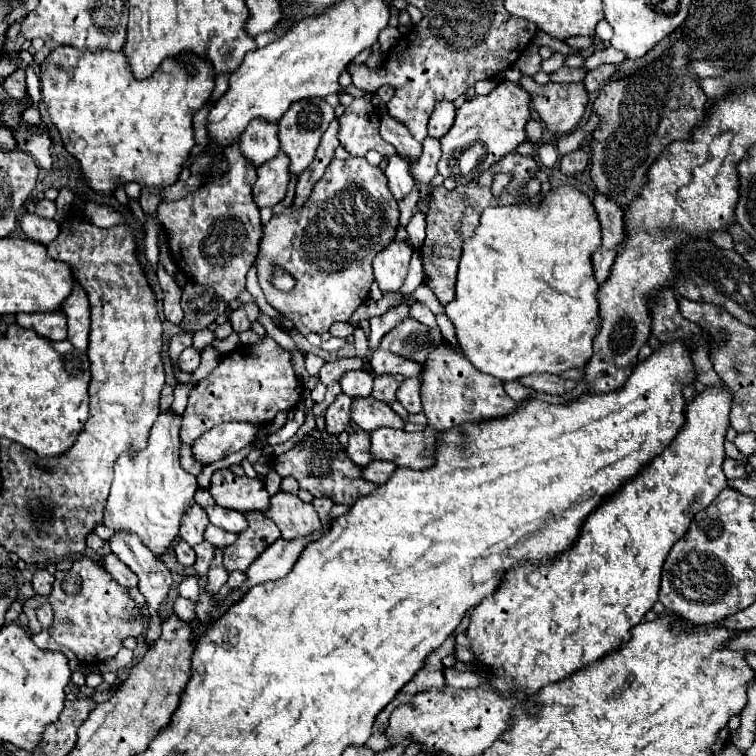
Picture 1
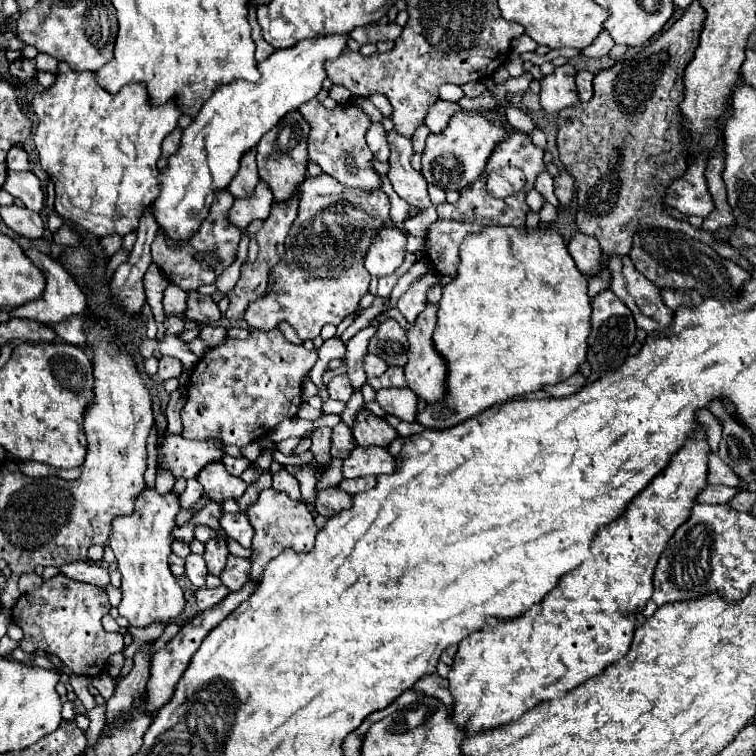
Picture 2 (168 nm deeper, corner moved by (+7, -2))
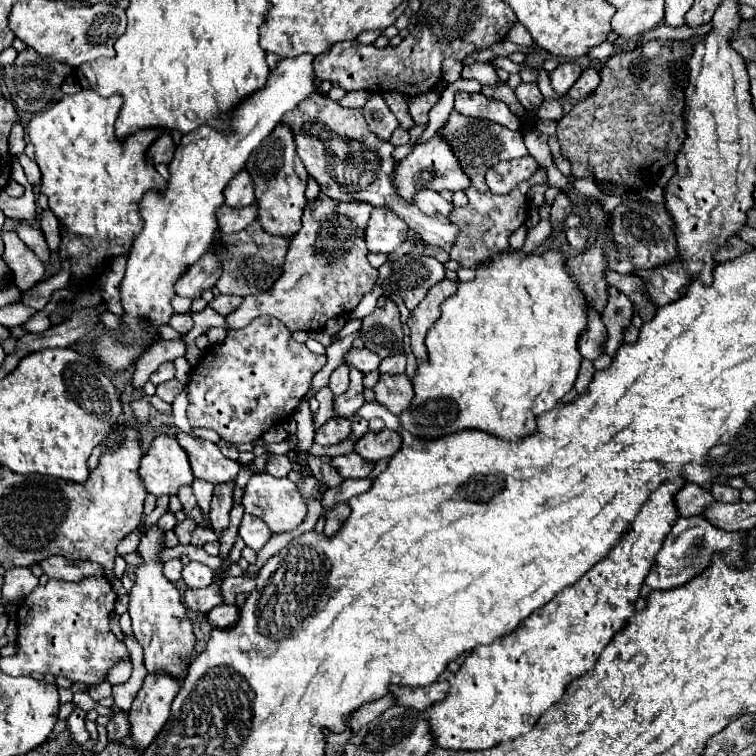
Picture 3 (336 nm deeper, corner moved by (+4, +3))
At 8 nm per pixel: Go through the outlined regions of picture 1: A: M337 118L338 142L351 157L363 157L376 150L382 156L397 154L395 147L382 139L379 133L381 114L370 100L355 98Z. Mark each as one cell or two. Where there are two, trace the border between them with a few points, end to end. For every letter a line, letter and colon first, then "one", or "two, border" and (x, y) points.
A: one

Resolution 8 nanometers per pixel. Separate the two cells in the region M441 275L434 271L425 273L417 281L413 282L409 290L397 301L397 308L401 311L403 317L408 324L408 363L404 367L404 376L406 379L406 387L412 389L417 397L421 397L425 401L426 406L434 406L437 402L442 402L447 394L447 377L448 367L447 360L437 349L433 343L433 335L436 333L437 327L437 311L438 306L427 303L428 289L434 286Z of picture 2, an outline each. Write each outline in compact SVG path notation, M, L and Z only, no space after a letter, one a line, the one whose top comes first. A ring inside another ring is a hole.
M434 271L425 273L423 277L421 276L417 281L413 282L409 290L397 301L396 307L399 308L399 311L406 319L408 328L414 325L414 321L426 309L428 289L434 286L439 279L441 279L439 273Z
M427 304L426 309L420 313L414 325L408 328L408 363L404 367L406 387L412 389L417 397L425 401L426 406L434 406L437 402L442 402L447 394L448 367L447 360L433 343L433 335L436 333L438 306Z

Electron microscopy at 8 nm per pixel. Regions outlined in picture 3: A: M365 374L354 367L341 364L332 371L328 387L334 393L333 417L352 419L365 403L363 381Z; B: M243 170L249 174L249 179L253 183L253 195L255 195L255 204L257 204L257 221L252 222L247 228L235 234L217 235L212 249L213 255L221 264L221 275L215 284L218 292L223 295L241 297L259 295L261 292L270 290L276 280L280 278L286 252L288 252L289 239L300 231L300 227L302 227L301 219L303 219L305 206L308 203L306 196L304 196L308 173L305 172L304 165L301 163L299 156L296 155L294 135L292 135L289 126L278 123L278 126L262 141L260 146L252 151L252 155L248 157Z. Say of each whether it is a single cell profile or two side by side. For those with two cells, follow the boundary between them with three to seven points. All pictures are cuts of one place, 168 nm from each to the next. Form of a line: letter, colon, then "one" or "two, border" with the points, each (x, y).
A: two, border (351, 367), (348, 372), (347, 390), (334, 397)
B: two, border (257, 221), (269, 234), (288, 239)

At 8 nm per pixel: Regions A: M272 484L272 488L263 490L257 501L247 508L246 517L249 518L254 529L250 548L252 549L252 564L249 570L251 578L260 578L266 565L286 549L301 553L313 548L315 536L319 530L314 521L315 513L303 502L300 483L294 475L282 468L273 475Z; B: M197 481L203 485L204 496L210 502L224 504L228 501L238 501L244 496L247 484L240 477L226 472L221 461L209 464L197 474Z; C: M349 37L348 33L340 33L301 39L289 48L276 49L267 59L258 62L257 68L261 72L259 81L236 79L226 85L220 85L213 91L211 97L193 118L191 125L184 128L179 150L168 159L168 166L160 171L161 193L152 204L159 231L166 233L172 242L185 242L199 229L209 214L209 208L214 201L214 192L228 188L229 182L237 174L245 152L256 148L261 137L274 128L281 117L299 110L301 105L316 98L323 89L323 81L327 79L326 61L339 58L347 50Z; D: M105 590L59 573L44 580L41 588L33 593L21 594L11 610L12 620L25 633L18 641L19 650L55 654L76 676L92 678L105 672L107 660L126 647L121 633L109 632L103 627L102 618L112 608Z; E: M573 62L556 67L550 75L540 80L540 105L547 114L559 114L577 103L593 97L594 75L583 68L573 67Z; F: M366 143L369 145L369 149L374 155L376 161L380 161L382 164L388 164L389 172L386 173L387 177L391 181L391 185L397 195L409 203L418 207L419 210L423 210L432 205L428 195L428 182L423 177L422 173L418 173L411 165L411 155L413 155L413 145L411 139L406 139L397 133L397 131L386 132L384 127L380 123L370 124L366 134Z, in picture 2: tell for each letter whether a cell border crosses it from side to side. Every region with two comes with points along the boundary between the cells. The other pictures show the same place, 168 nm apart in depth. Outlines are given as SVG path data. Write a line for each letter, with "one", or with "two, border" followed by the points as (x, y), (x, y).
A: two, border (271, 488), (284, 492), (294, 499), (301, 500)
B: one
C: one
D: one
E: two, border (577, 68), (574, 75), (574, 83), (580, 101)
F: two, border (386, 132), (385, 139), (389, 148), (388, 163)

